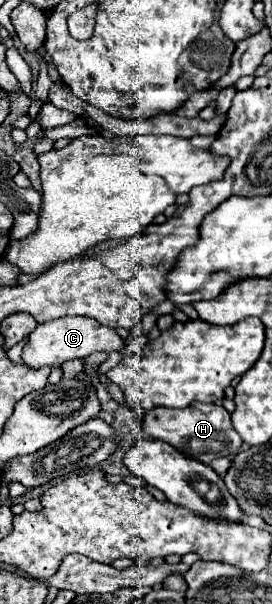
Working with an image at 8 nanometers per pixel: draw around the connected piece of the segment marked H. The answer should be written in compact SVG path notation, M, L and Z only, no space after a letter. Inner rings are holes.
M193 403L187 409L159 407L159 409L147 411L141 423L147 435L167 441L187 457L195 457L197 461L207 465L219 457L233 457L243 445L239 433L233 429L227 409L219 403Z

